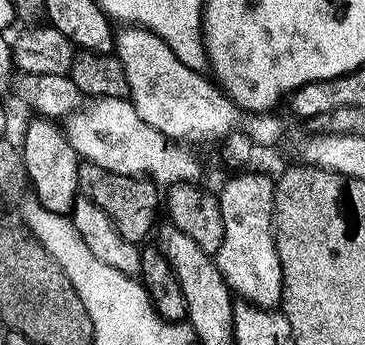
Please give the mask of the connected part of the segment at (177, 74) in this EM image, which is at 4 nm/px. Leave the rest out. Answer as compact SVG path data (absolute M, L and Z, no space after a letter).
M134 25L122 26L116 32L114 52L125 68L125 77L128 78L130 87L128 98L134 105L137 115L168 139L189 145L211 143L229 136L241 126L253 142L263 147L271 147L282 141L287 127L281 118L275 116L275 113L244 112L206 74L181 64L177 55L152 31Z

